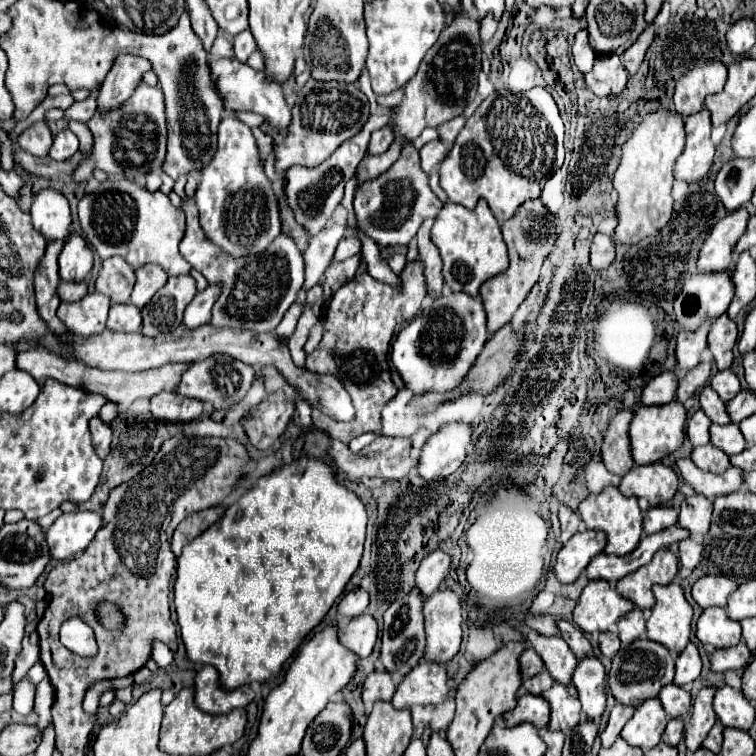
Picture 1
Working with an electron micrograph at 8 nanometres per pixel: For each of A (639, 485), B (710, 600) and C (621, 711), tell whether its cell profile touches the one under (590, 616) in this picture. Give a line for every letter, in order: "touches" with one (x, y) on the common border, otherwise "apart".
A: apart
B: apart
C: apart

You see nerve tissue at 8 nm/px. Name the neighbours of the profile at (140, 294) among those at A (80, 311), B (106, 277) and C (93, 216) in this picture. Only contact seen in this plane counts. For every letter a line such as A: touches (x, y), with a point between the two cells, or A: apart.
A: apart
B: touches (133, 285)
C: touches (155, 264)

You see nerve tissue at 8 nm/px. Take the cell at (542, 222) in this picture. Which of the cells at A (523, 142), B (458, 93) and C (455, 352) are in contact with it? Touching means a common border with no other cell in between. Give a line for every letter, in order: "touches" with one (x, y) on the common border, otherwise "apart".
A: touches (519, 206)
B: apart
C: touches (485, 314)

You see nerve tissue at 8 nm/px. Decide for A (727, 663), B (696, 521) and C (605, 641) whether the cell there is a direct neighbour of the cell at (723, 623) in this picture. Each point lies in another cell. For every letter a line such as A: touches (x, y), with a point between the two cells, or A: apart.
A: touches (727, 647)
B: apart
C: apart

